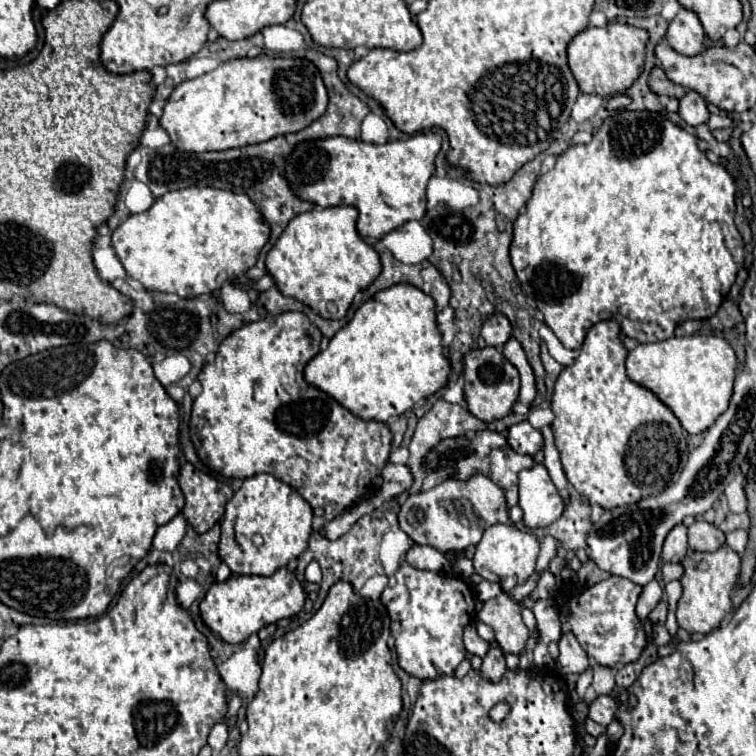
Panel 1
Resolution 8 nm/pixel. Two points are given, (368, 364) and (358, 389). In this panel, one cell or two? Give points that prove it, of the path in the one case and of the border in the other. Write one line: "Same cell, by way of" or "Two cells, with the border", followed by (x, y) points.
Same cell, by way of (368, 377)

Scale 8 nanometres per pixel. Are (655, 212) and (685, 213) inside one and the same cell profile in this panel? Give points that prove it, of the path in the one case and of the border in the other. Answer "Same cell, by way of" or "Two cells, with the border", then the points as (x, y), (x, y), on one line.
Same cell, by way of (671, 222)

